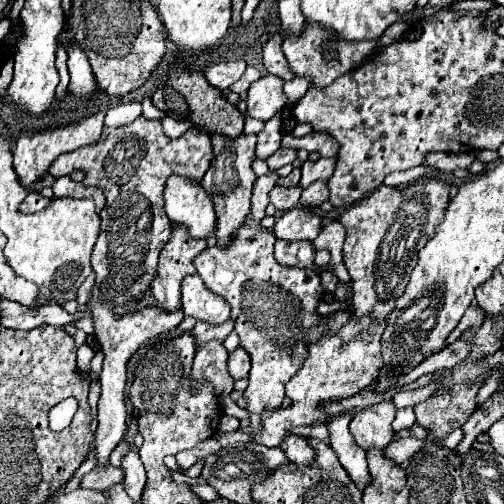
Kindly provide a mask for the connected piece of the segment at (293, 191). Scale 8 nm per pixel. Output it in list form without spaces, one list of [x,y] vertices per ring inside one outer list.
[[[274,186],[270,192],[270,204],[276,206],[278,212],[288,212],[292,210],[298,200],[300,200],[300,188],[284,188],[284,186]]]

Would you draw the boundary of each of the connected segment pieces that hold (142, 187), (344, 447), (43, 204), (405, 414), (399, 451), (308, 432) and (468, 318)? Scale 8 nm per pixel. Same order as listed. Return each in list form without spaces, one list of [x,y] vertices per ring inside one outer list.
[[[140,116],[138,120],[134,120],[128,126],[122,128],[104,128],[102,130],[102,140],[94,146],[94,148],[78,148],[78,152],[70,152],[66,156],[60,156],[60,160],[54,160],[54,168],[50,170],[52,176],[64,176],[70,174],[76,168],[86,172],[86,178],[82,180],[82,184],[86,186],[96,186],[102,188],[106,194],[106,206],[100,212],[100,236],[98,242],[94,246],[92,252],[92,268],[96,272],[96,282],[90,294],[90,300],[86,304],[86,312],[92,316],[94,322],[94,336],[100,342],[106,358],[104,358],[104,366],[102,366],[102,374],[100,374],[100,384],[102,384],[102,394],[98,400],[98,430],[94,434],[94,442],[92,442],[92,452],[96,454],[96,466],[108,466],[108,458],[110,452],[116,448],[116,444],[122,440],[124,432],[126,432],[126,374],[128,374],[128,362],[130,358],[142,348],[146,346],[152,338],[160,336],[162,332],[170,332],[172,328],[176,328],[182,322],[182,312],[172,312],[166,314],[154,306],[146,306],[146,308],[134,308],[122,316],[114,314],[114,306],[138,306],[140,300],[144,300],[150,292],[150,284],[156,278],[156,270],[158,270],[158,254],[164,248],[164,244],[168,242],[170,234],[172,234],[172,224],[170,220],[166,220],[164,214],[164,184],[170,176],[180,176],[180,178],[188,178],[192,182],[200,182],[202,176],[206,174],[210,160],[212,160],[212,144],[210,144],[210,136],[204,130],[196,130],[190,128],[184,136],[172,140],[162,132],[160,120],[148,120],[144,116]]]
[[[340,414],[334,416],[328,422],[328,430],[332,436],[332,450],[338,454],[340,464],[346,468],[348,476],[358,484],[358,488],[366,488],[372,482],[372,476],[368,472],[368,462],[366,462],[366,450],[358,448],[358,444],[352,440],[348,432],[348,424],[354,414]]]
[[[30,192],[30,194],[26,196],[26,200],[20,204],[20,212],[22,212],[22,214],[34,214],[34,212],[40,212],[40,210],[48,208],[50,202],[52,202],[52,198],[44,198],[44,196],[38,194],[38,192]]]
[[[400,408],[400,410],[396,410],[396,418],[392,422],[392,428],[394,430],[404,430],[404,428],[412,426],[414,422],[416,422],[414,408]]]
[[[406,436],[406,438],[392,440],[392,442],[388,444],[388,448],[384,450],[384,454],[386,454],[392,462],[402,464],[402,462],[406,462],[406,460],[412,456],[412,452],[420,450],[422,446],[424,446],[424,442],[422,442],[422,440],[412,438],[412,436]]]
[[[319,424],[313,427],[306,426],[306,427],[291,428],[290,433],[310,438],[317,438],[321,441],[326,442],[327,444],[329,444],[330,442],[330,436],[326,424]]]
[[[470,306],[464,313],[458,326],[446,340],[446,347],[455,342],[468,329],[480,326],[484,321],[484,311],[477,306]]]

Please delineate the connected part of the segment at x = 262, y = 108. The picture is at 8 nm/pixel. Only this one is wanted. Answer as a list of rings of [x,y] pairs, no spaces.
[[[266,74],[256,80],[248,90],[246,116],[256,120],[270,120],[286,104],[282,84],[284,80],[272,74]]]

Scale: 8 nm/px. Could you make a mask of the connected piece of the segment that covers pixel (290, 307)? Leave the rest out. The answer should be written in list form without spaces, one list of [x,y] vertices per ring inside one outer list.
[[[244,226],[228,248],[206,248],[202,256],[194,260],[206,288],[226,298],[232,306],[234,332],[240,336],[240,346],[252,358],[250,384],[238,400],[238,406],[258,416],[282,408],[286,384],[306,362],[308,344],[318,342],[324,334],[336,334],[352,316],[352,312],[346,310],[326,316],[318,314],[316,308],[326,292],[320,284],[320,276],[308,268],[278,264],[272,254],[274,240],[276,236],[266,228]]]

